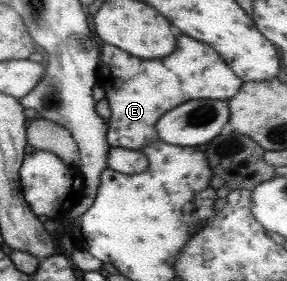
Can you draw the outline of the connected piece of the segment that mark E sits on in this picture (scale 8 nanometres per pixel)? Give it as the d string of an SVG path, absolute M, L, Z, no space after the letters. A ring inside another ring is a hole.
M178 36L176 52L154 60L128 56L128 52L110 44L99 49L98 82L105 90L111 110L106 134L110 147L140 151L145 144L159 139L154 124L170 108L196 98L227 101L243 85L243 80L214 49L196 44L190 36Z

